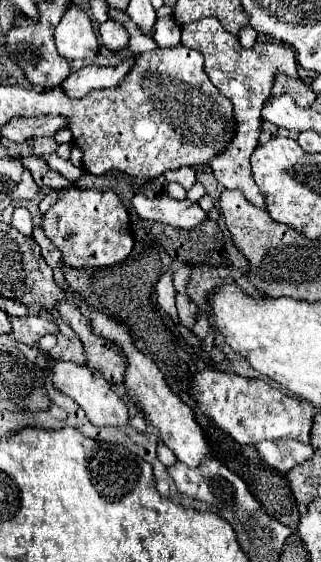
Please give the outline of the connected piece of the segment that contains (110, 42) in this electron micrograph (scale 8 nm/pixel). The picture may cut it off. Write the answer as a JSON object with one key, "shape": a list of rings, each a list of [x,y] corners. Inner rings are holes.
{"shape":[[[109,20],[107,24],[99,26],[99,32],[101,32],[103,46],[107,46],[111,52],[119,52],[129,42],[129,32],[125,30],[125,26],[121,22]]]}

